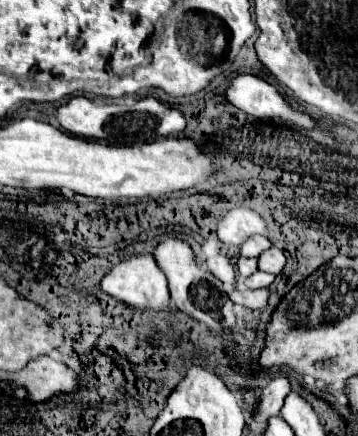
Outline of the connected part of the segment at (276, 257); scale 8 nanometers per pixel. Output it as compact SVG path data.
M274 246L268 252L262 252L258 258L258 270L270 272L270 274L280 274L284 264L286 264L286 256Z

